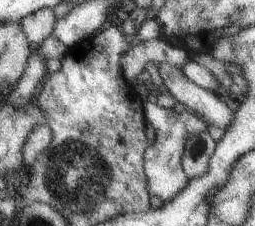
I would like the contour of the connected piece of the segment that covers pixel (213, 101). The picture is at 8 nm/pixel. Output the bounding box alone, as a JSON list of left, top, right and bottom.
[157,62,234,131]

